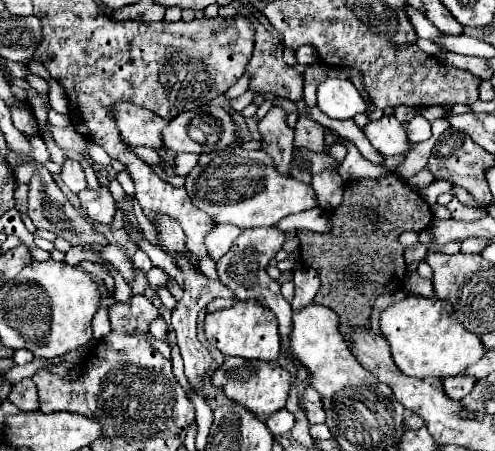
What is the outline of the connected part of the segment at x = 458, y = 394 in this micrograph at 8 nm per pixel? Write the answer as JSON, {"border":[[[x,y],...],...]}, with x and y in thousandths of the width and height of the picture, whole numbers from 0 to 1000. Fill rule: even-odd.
{"border":[[[929,831],[929,836],[901,836],[893,845],[893,854],[897,854],[897,867],[909,885],[933,885],[954,867],[962,845],[966,840],[954,831]]]}

